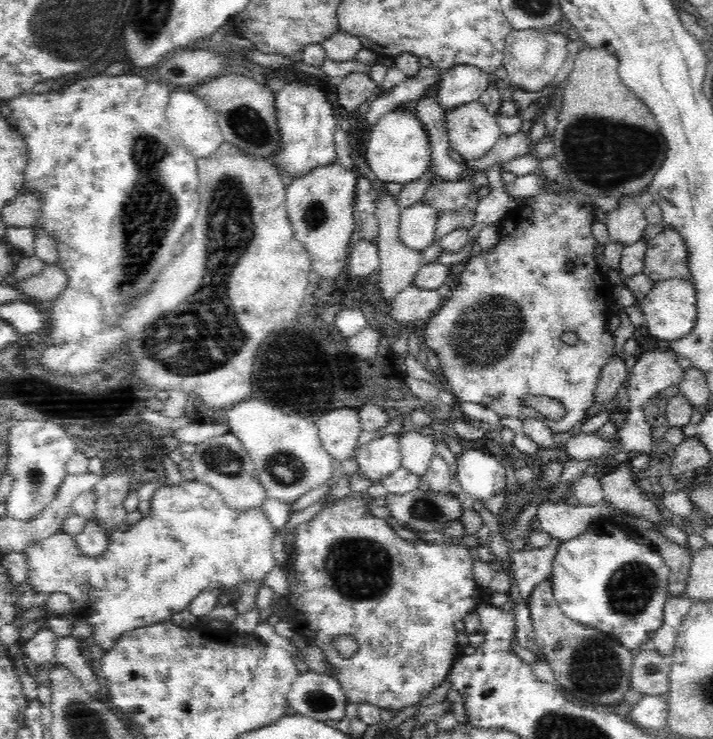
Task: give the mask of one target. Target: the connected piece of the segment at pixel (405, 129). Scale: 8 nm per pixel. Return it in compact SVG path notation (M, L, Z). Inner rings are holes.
M394 109L384 114L369 129L366 164L376 180L405 185L421 178L430 168L430 137L417 113Z

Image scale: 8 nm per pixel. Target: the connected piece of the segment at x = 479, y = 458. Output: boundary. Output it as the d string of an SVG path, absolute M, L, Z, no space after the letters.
M465 447L455 464L460 486L474 500L488 502L506 486L506 463L480 449Z

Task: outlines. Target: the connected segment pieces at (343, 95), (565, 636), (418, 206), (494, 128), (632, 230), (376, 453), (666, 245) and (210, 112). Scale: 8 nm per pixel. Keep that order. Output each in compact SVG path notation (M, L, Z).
M352 72L346 78L338 80L337 97L341 106L349 112L360 110L360 106L374 94L377 84L368 74Z
M550 577L534 586L527 607L535 630L534 648L541 659L550 665L555 681L569 698L598 708L622 700L622 696L631 688L635 653L626 649L612 635L566 618L554 598Z
M416 202L416 204L410 206L410 208L401 210L401 222L400 222L400 239L407 248L418 250L422 252L426 248L432 246L435 242L435 230L439 214L437 214L432 206L429 206L427 202Z
M478 100L448 109L444 119L448 127L450 148L460 154L465 160L464 163L484 156L498 142L501 135L496 115L488 112L486 106Z
M622 196L618 200L619 206L610 214L605 214L594 203L596 221L606 225L612 241L624 246L635 244L643 238L647 226L644 208L640 206L642 196Z
M387 434L364 443L355 455L359 464L358 472L374 484L399 470L403 460L399 437L398 434Z
M666 225L664 230L650 240L644 258L643 273L652 280L682 278L692 281L689 251L682 236Z
M173 89L166 106L165 115L170 123L170 131L176 134L197 159L212 156L225 140L217 123L216 111L208 106L206 101L194 95L192 90Z

